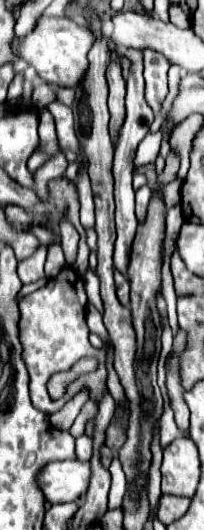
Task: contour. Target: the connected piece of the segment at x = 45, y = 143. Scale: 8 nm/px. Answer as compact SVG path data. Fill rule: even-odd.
M43 107L39 109L39 117L41 117L41 123L39 123L39 137L41 137L41 147L37 153L33 153L27 161L27 167L29 171L35 171L37 167L41 167L49 157L53 157L60 149L57 145L57 134L55 129L55 123L51 113Z

